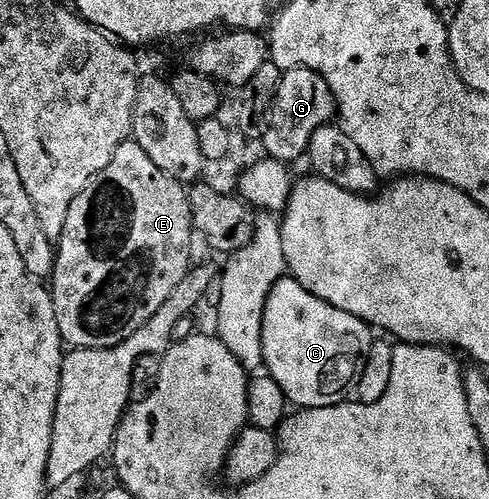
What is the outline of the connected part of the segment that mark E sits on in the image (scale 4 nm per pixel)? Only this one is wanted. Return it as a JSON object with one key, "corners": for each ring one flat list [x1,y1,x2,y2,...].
{"corners":[[136,141,121,143,115,149,115,157,111,157,111,165,91,177,87,189,75,197,55,247,51,294,62,340,73,349,107,349,127,341,135,329,151,321,159,305,171,297,175,285,189,272,189,246,193,239,195,228,188,190,163,173]]}

